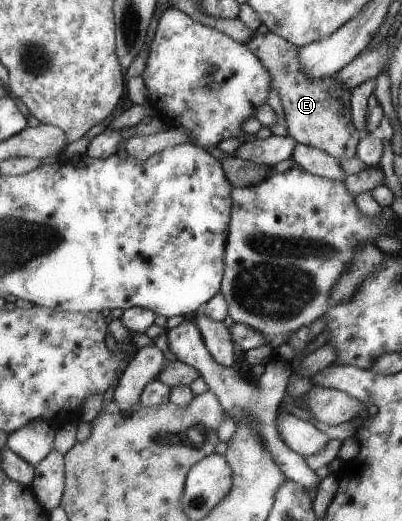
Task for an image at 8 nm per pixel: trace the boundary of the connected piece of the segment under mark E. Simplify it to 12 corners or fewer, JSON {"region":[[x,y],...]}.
{"region":[[269,31],[244,46],[268,70],[297,144],[337,161],[361,135],[337,73],[301,72],[297,47]]}

